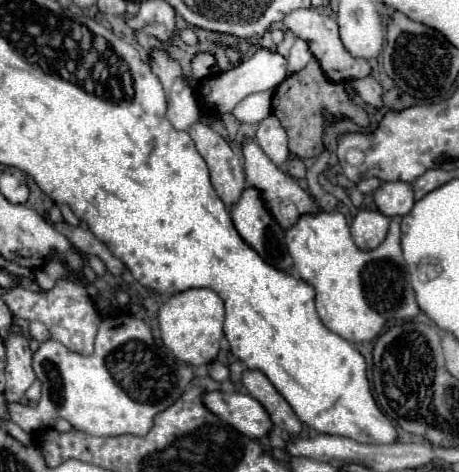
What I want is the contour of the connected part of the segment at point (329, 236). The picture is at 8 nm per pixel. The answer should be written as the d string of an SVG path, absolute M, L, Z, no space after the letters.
M340 212L302 216L286 230L286 244L294 260L294 270L316 290L316 312L322 324L348 342L372 342L380 336L388 320L402 322L418 316L420 308L414 300L414 288L402 258L398 216L392 218L386 240L374 250L360 250L354 244L348 222Z

